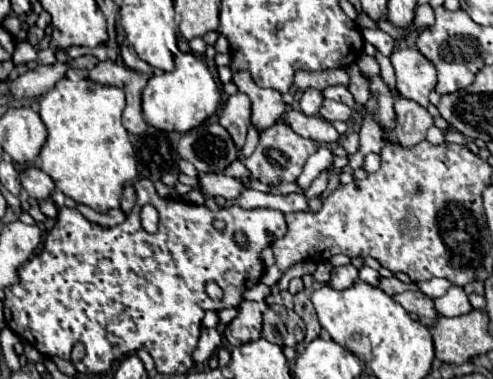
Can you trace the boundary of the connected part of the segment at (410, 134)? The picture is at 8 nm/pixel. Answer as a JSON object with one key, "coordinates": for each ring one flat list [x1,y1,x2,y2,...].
{"coordinates":[[399,97,399,101,395,101,395,113,395,129,391,129,391,133,385,133,385,139,401,147,413,147,421,143,427,129,433,125,433,117,429,115,429,111,411,99]]}

